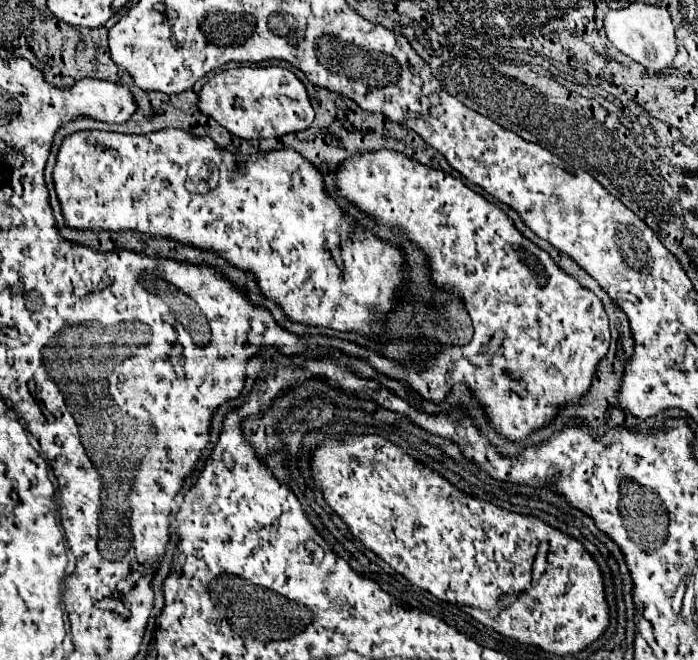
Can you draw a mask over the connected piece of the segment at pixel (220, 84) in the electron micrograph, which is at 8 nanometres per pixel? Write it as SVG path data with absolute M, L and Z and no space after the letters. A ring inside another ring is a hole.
M236 67L210 77L198 93L198 111L242 139L282 137L302 131L314 121L306 87L282 67Z

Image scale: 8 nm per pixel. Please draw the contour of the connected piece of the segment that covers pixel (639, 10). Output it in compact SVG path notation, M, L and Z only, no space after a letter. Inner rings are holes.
M632 3L624 9L610 11L604 17L604 31L606 37L612 41L612 45L628 55L630 59L644 65L648 71L660 71L668 67L676 55L676 43L674 43L674 25L670 19L670 13L664 7L646 5L646 3Z

